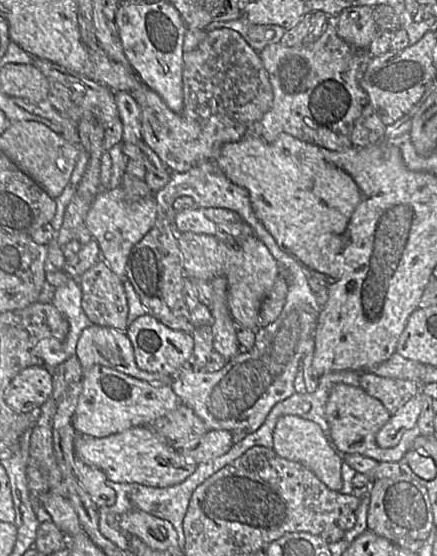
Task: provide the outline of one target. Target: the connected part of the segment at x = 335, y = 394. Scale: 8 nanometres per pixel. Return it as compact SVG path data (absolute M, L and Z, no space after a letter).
M344 383L336 384L329 393L325 413L331 438L341 452L360 454L378 462L399 462L415 439L420 436L420 430L415 426L405 431L395 447L379 447L376 444L376 435L379 429L389 420L391 414L381 401L368 395L361 387Z

